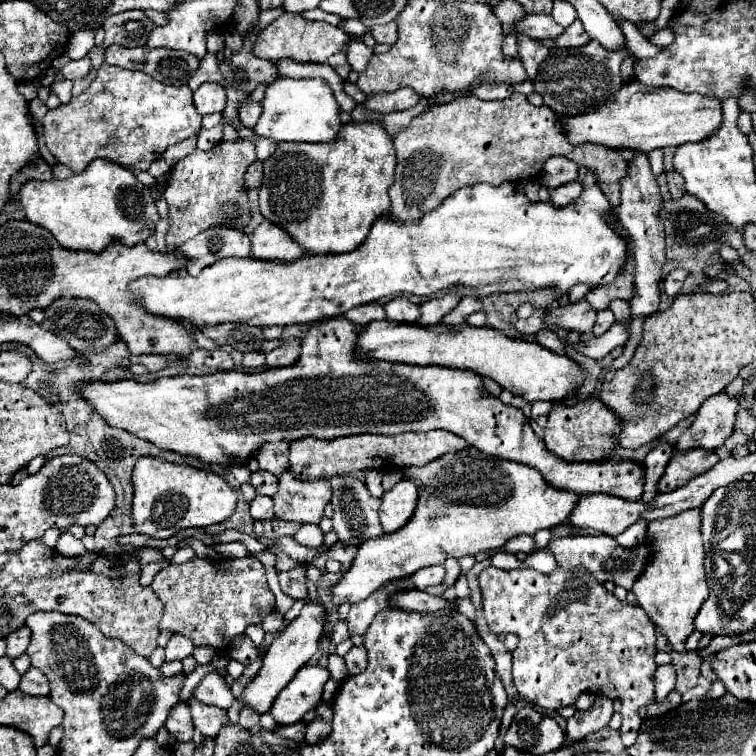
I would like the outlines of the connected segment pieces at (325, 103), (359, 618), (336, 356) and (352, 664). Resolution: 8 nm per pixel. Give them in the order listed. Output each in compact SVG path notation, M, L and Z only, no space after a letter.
M279 78L271 82L265 90L265 98L261 102L263 114L255 126L255 134L261 138L271 138L275 142L331 142L341 128L339 120L339 104L335 102L329 86L315 80L291 80Z
M385 588L385 590L377 590L375 594L371 594L367 600L357 602L351 606L351 612L347 616L347 626L349 626L349 634L357 636L357 634L365 634L365 630L369 628L369 624L373 622L373 618L387 608L387 598L391 594L395 594L395 588Z
M331 318L331 320L323 320L311 326L311 330L307 332L307 336L303 338L303 350L299 360L293 366L283 366L279 370L263 370L263 372L239 372L239 370L231 370L231 372L215 372L215 374L207 374L207 376L177 376L177 378L159 378L151 384L137 384L135 380L119 380L119 382L91 382L91 384L83 384L77 388L77 392L87 398L91 402L91 406L103 416L103 420L113 426L113 428L123 428L143 440L153 442L159 448L165 450L175 450L177 454L183 456L197 456L203 462L217 462L217 464L235 464L235 462L247 462L249 456L265 442L279 442L279 440L299 440L299 438L307 438L307 436L315 436L321 440L331 440L337 436L349 436L349 434L363 434L363 432L371 432L371 434L385 434L385 436L393 436L393 434L403 434L403 432L427 432L427 430L447 430L453 432L455 436L465 438L465 442L469 446L479 448L481 452L499 456L503 460L513 460L513 462L521 462L527 466L537 468L543 478L547 480L549 486L555 486L557 490L571 490L579 496L587 496L587 494L611 494L611 496L619 496L623 500L639 500L643 494L643 466L637 462L603 462L603 464L583 464L583 462L567 462L559 456L553 456L547 448L545 442L531 430L529 426L529 418L515 406L503 404L497 396L491 396L485 388L483 388L483 380L479 378L479 374L471 372L471 370L455 370L455 368L445 368L445 366L411 366L411 364L401 364L401 362L383 362L383 360L365 360L365 358L357 358L355 354L355 336L353 336L353 324L347 318Z
M353 646L347 654L345 654L345 664L351 676L361 674L367 668L367 652L363 646Z

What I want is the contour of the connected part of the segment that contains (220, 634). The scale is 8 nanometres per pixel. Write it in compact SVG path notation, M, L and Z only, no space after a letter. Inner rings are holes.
M193 558L185 564L169 564L155 576L151 588L165 604L161 630L183 634L195 646L213 646L219 652L227 650L229 642L249 624L261 624L275 610L265 566L255 558Z

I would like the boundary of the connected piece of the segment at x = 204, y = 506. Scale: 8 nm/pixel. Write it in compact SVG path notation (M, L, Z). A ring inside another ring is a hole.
M139 458L133 468L133 524L139 534L169 538L181 528L225 522L237 506L237 492L217 474L161 458Z

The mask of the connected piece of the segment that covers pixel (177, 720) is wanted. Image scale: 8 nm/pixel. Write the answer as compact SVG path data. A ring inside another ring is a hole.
M177 702L171 708L171 714L167 716L165 728L179 742L187 742L193 738L193 722L191 722L191 714L189 714L189 708L185 702Z

